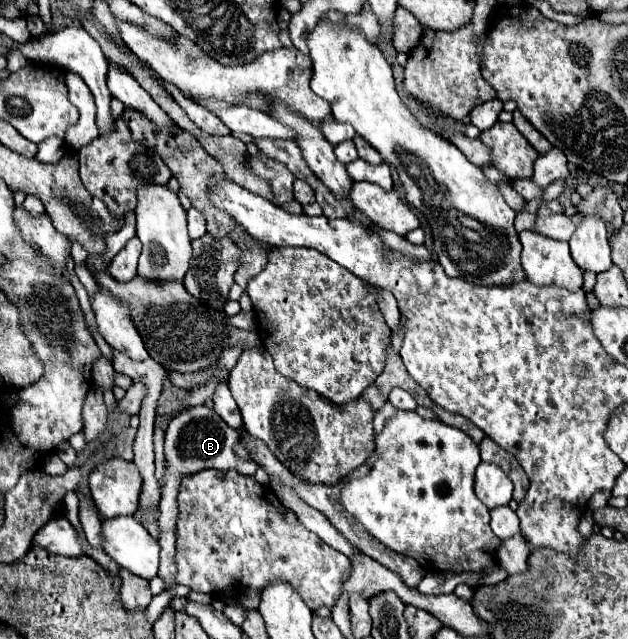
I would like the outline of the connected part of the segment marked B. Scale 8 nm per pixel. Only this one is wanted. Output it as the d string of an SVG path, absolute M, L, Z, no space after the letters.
M198 406L198 408L188 408L180 414L176 414L168 428L166 428L166 442L164 442L164 454L166 454L166 486L162 492L162 500L160 500L160 516L158 516L158 524L160 524L160 546L162 546L162 554L160 554L160 572L158 576L164 580L174 580L176 576L176 566L174 566L174 542L176 542L176 518L178 518L178 504L176 504L176 496L178 496L178 486L180 486L180 478L186 474L196 474L204 468L216 468L216 470L230 470L236 468L242 474L256 474L256 464L254 462L244 462L242 458L238 458L232 452L232 446L238 440L238 430L232 430L214 410L206 408L206 406Z

